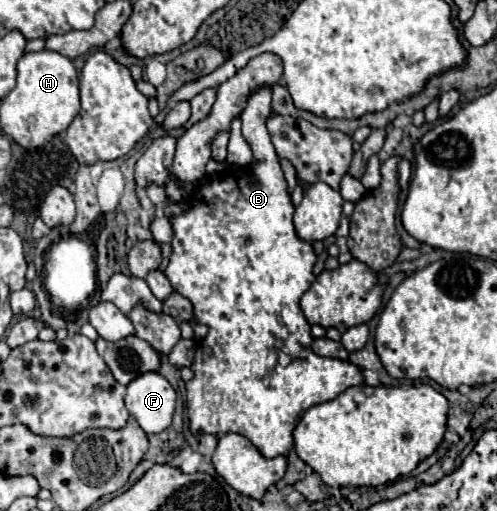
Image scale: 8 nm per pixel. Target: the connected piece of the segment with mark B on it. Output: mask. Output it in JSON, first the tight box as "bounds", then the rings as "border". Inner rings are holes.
{"bounds":[166,87,362,457],"border":[[[260,87],[258,91],[254,91],[248,99],[248,105],[244,109],[244,125],[242,125],[242,135],[246,139],[246,143],[250,145],[252,149],[252,163],[250,167],[246,169],[236,169],[236,171],[228,171],[224,175],[212,175],[210,179],[202,181],[198,185],[198,189],[188,195],[188,211],[180,213],[180,215],[174,215],[170,217],[170,225],[172,225],[172,255],[170,255],[170,263],[166,267],[166,277],[168,281],[172,283],[172,287],[184,295],[186,299],[192,301],[192,307],[194,307],[194,313],[192,313],[192,323],[200,323],[200,325],[206,325],[208,327],[208,335],[200,341],[198,349],[196,349],[196,355],[194,355],[194,363],[192,363],[192,373],[194,377],[186,383],[186,409],[188,409],[188,419],[190,419],[190,433],[194,435],[200,435],[200,433],[210,433],[210,435],[224,435],[224,433],[238,433],[238,435],[244,435],[250,443],[254,443],[254,447],[264,455],[264,457],[278,457],[278,455],[286,455],[290,449],[292,449],[292,431],[294,427],[298,425],[302,413],[312,407],[312,405],[318,405],[318,403],[324,403],[324,401],[330,401],[334,399],[336,395],[340,395],[342,391],[346,391],[348,387],[354,387],[354,385],[362,385],[362,373],[356,365],[352,365],[350,361],[340,361],[340,359],[328,359],[328,357],[320,357],[312,351],[312,335],[310,335],[310,325],[306,321],[306,317],[302,315],[300,311],[300,297],[302,293],[310,287],[310,283],[316,279],[314,273],[312,273],[312,267],[316,263],[316,253],[314,253],[314,247],[312,243],[304,241],[298,237],[296,229],[294,229],[294,223],[292,223],[292,213],[294,213],[294,205],[292,205],[292,199],[290,199],[290,191],[288,191],[288,183],[284,179],[284,173],[280,169],[280,159],[278,159],[278,153],[270,141],[270,135],[268,135],[268,129],[266,129],[266,119],[272,115],[272,91],[270,87]],[[276,313],[282,313],[282,319],[286,325],[280,325],[276,321]],[[276,349],[282,349],[284,353],[290,353],[294,359],[288,367],[280,367],[276,363]]]}

